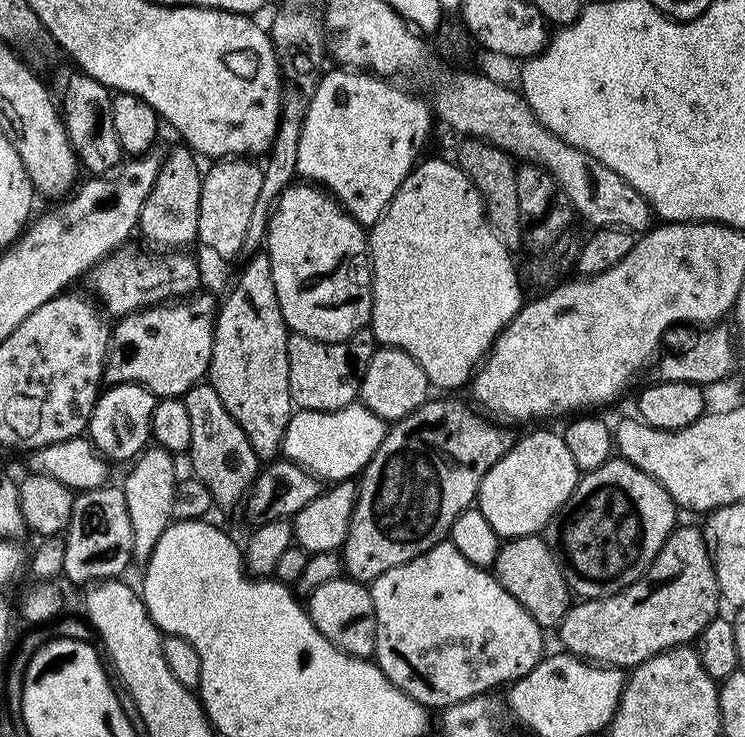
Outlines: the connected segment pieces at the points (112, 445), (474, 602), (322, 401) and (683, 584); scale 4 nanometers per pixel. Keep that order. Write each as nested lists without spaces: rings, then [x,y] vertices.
[[[113,384],[105,387],[96,397],[96,405],[88,419],[87,439],[92,441],[96,451],[109,462],[135,461],[149,447],[156,402],[157,397],[152,395],[152,391],[141,384]]]
[[[451,542],[433,544],[430,550],[418,554],[418,558],[414,558],[402,566],[394,566],[390,570],[386,570],[377,580],[371,581],[370,591],[374,598],[374,614],[376,615],[374,662],[380,667],[382,674],[386,674],[386,678],[390,678],[390,682],[394,682],[394,686],[398,686],[398,690],[402,690],[429,710],[435,710],[435,708],[443,710],[451,704],[472,700],[475,696],[484,696],[491,688],[496,688],[499,684],[511,685],[526,674],[530,674],[530,670],[534,670],[534,666],[540,663],[545,655],[545,633],[538,626],[538,622],[534,622],[534,618],[530,618],[530,614],[520,605],[518,598],[506,594],[504,587],[500,585],[489,569],[474,566],[474,562],[466,562],[466,558],[462,558],[462,554],[458,554],[458,550]]]
[[[371,331],[357,332],[343,344],[327,344],[295,334],[288,337],[288,365],[290,366],[290,394],[297,409],[309,412],[333,412],[357,399],[361,373],[374,351]]]
[[[677,526],[666,538],[662,550],[655,556],[647,571],[630,586],[613,595],[586,598],[573,603],[563,616],[556,630],[561,647],[571,655],[586,659],[602,666],[617,667],[628,670],[648,661],[650,657],[671,648],[688,646],[695,641],[703,630],[714,619],[717,619],[722,597],[716,581],[716,570],[713,567],[713,553],[705,533],[696,528]]]

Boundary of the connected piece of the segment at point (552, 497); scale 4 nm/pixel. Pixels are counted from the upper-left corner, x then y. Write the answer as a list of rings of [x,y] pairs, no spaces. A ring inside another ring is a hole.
[[[559,431],[532,432],[515,441],[497,464],[482,478],[478,507],[482,514],[486,514],[486,522],[494,526],[494,530],[501,538],[514,536],[535,536],[541,530],[549,527],[550,521],[558,509],[570,498],[576,488],[578,470],[574,466],[574,458],[570,450],[566,450],[566,442]]]

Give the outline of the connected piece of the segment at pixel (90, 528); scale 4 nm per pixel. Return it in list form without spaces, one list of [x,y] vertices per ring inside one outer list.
[[[105,482],[101,488],[88,488],[76,496],[76,501],[70,514],[70,522],[62,533],[65,540],[65,560],[63,579],[73,580],[76,584],[91,585],[101,580],[114,580],[123,577],[132,558],[132,527],[130,514],[126,510],[126,498],[123,487],[111,488],[111,483]]]

